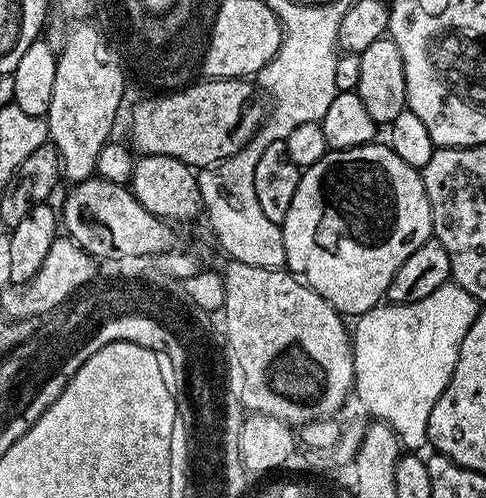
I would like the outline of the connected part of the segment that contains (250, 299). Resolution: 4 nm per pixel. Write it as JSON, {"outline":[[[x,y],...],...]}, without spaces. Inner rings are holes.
{"outline":[[[231,260],[225,261],[222,277],[224,279],[224,309],[222,317],[224,330],[229,332],[234,340],[232,350],[234,360],[238,360],[240,367],[243,367],[245,374],[244,391],[242,393],[242,404],[245,411],[253,414],[265,414],[271,418],[277,418],[280,422],[286,422],[293,428],[299,428],[312,421],[322,421],[324,418],[331,418],[339,415],[339,410],[343,408],[344,401],[347,400],[348,394],[353,393],[356,377],[354,376],[354,360],[352,359],[352,340],[350,337],[349,327],[344,327],[345,319],[336,311],[318,292],[311,290],[303,280],[296,277],[295,274],[287,269],[267,270],[266,268],[254,268],[250,264],[242,264]]]}

